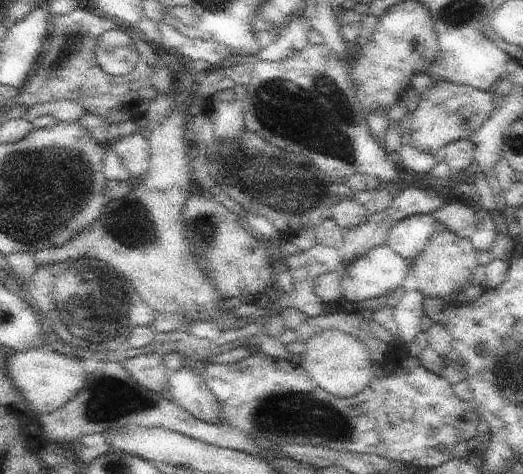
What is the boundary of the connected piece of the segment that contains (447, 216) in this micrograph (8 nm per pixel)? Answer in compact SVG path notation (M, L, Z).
M453 201L445 204L439 211L433 214L436 222L449 227L457 235L471 240L477 230L477 207L473 204L465 205L461 201Z

